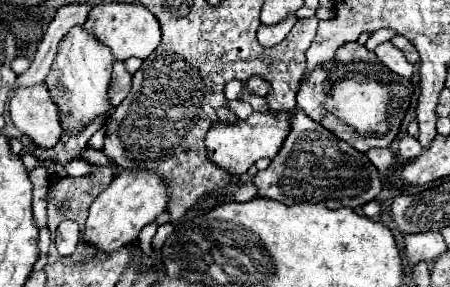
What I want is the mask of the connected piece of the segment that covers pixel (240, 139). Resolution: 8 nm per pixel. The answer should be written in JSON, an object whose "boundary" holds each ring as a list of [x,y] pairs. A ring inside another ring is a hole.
{"boundary":[[[253,112],[249,118],[239,122],[217,122],[209,128],[205,136],[205,150],[213,164],[229,172],[231,176],[243,176],[259,158],[273,158],[275,152],[281,148],[287,132],[289,132],[289,116],[291,112],[279,114],[261,114]]]}

